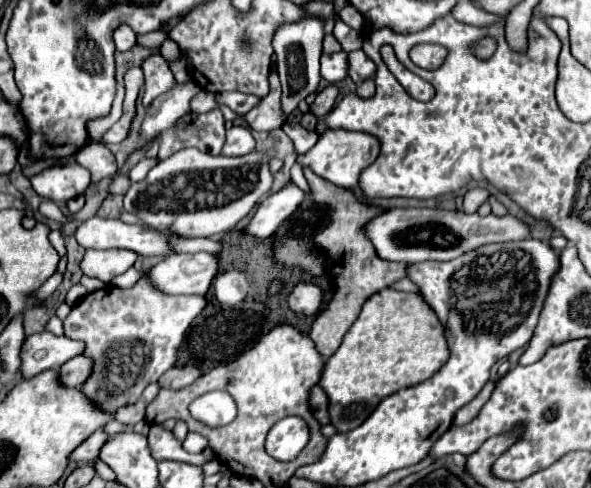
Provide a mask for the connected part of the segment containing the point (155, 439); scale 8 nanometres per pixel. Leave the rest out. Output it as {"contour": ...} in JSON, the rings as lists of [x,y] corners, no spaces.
{"contour":[[[153,424],[149,428],[149,448],[153,458],[159,460],[179,460],[179,462],[187,462],[187,464],[197,464],[203,466],[207,462],[211,462],[209,456],[205,454],[189,454],[183,450],[181,442],[175,438],[175,434],[167,428],[163,428],[161,424]]]}

